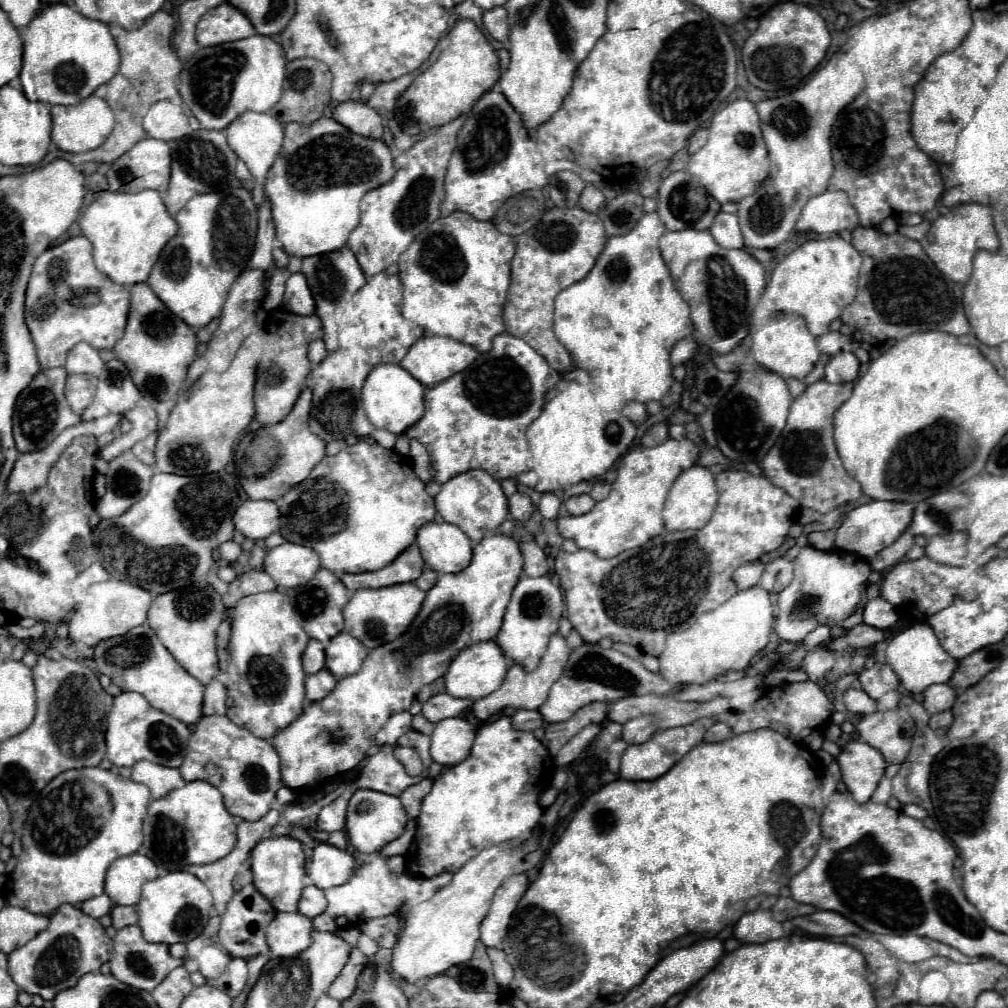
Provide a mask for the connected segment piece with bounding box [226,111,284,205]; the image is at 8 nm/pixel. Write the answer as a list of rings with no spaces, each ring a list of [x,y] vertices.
[[[246,111],[246,113],[242,113],[238,119],[234,119],[228,125],[226,135],[228,135],[228,145],[232,147],[232,151],[248,165],[250,173],[254,175],[252,197],[254,197],[254,203],[260,205],[264,201],[264,181],[266,181],[266,173],[270,171],[270,167],[272,167],[272,163],[274,163],[274,159],[276,159],[276,155],[280,153],[280,147],[282,147],[284,127],[270,113]]]

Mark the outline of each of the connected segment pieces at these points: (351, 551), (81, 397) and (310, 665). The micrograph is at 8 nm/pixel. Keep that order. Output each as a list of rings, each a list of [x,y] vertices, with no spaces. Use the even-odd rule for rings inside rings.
[[[360,439],[348,445],[338,455],[326,455],[308,475],[306,481],[292,487],[280,501],[280,533],[290,543],[300,543],[312,547],[322,561],[322,567],[332,573],[360,573],[378,571],[396,559],[404,549],[408,549],[416,531],[436,519],[434,497],[424,489],[424,483],[412,471],[410,459],[398,455],[394,449],[384,449],[378,443],[368,443]]]
[[[70,375],[68,377],[66,401],[74,413],[82,413],[90,405],[90,401],[96,393],[96,383],[98,383],[98,379],[92,375]]]
[[[310,639],[308,647],[304,651],[304,657],[302,657],[306,673],[316,673],[324,667],[324,649],[326,649],[324,643],[320,643],[316,639]]]

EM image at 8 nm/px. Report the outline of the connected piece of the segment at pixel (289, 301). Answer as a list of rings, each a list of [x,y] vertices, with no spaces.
[[[292,273],[286,281],[286,291],[284,291],[284,301],[282,305],[296,315],[312,315],[314,313],[314,303],[312,303],[312,293],[308,291],[308,283],[302,273]]]

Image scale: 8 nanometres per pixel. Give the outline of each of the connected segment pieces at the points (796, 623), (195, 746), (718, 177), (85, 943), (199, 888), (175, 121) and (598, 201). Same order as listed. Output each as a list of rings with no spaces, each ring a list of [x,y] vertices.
[[[810,545],[800,549],[794,559],[794,579],[782,593],[778,593],[778,637],[782,641],[802,641],[818,625],[840,625],[856,611],[862,591],[868,587],[868,575],[868,561],[856,553],[820,551]]]
[[[202,717],[196,725],[186,759],[180,767],[180,773],[186,781],[208,781],[222,791],[228,803],[240,803],[242,811],[230,809],[232,815],[246,821],[258,821],[264,817],[274,801],[280,783],[280,761],[270,741],[252,735],[248,729],[234,725],[228,717]]]
[[[746,99],[732,101],[714,115],[708,143],[690,155],[688,161],[688,173],[692,179],[702,185],[720,205],[730,201],[738,203],[744,197],[752,195],[756,191],[756,181],[762,181],[766,177],[766,167],[770,167],[770,163],[760,133],[760,119],[756,115],[754,103]]]
[[[62,905],[50,917],[50,925],[44,931],[8,955],[8,973],[22,991],[52,1001],[60,991],[74,987],[82,975],[98,973],[102,963],[108,963],[110,957],[112,939],[100,921],[84,915],[74,905]]]
[[[174,871],[144,885],[136,911],[144,939],[150,943],[188,943],[206,927],[212,913],[212,895],[196,875]]]
[[[158,101],[154,103],[146,117],[144,117],[144,129],[150,137],[162,139],[162,141],[172,141],[180,139],[184,135],[190,135],[192,129],[188,125],[188,115],[191,114],[190,121],[193,132],[200,129],[200,121],[192,115],[192,111],[184,105],[172,103],[172,101]]]
[[[586,185],[584,191],[582,191],[582,195],[580,195],[578,205],[580,205],[584,211],[596,213],[596,211],[604,205],[604,193],[602,193],[598,187],[594,187],[594,185]]]

